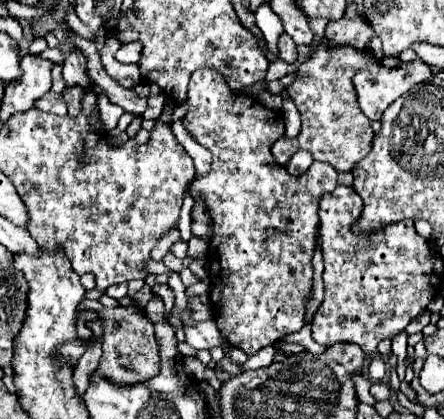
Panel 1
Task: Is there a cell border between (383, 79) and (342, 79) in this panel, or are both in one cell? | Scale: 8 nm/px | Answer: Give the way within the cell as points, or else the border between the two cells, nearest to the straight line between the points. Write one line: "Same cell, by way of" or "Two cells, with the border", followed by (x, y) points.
Two cells, with the border (371, 121), (360, 108), (353, 79), (360, 70), (381, 65)

